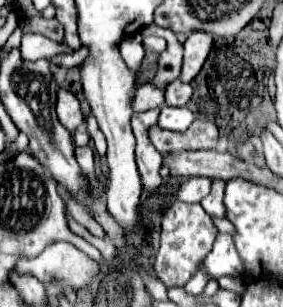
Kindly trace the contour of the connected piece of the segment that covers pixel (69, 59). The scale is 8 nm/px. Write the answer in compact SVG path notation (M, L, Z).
M82 46L82 48L70 54L58 54L57 56L54 56L50 62L57 67L64 67L69 69L81 64L86 56L88 56L88 48L86 48L86 46Z

